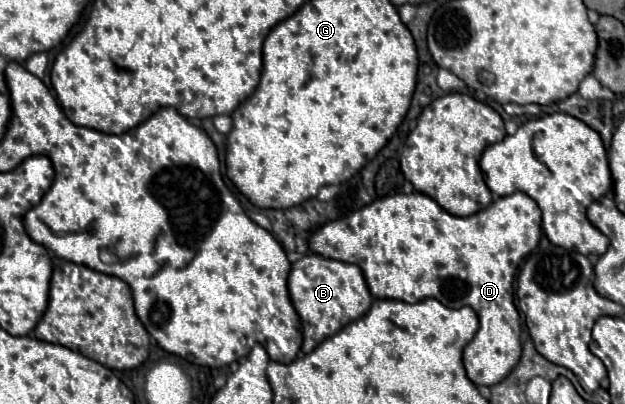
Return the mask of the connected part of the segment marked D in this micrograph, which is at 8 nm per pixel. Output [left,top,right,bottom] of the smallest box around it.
[309,192,541,386]

